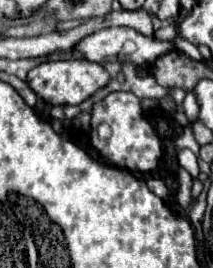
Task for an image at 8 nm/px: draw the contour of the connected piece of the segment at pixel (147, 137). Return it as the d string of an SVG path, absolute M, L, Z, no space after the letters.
M112 92L104 100L96 102L92 106L92 118L90 126L94 128L96 122L106 122L112 130L108 140L90 140L92 146L98 150L98 154L108 160L110 164L124 168L124 170L138 170L138 172L150 172L158 166L158 160L162 156L162 144L152 128L152 124L142 116L140 100L132 92Z

